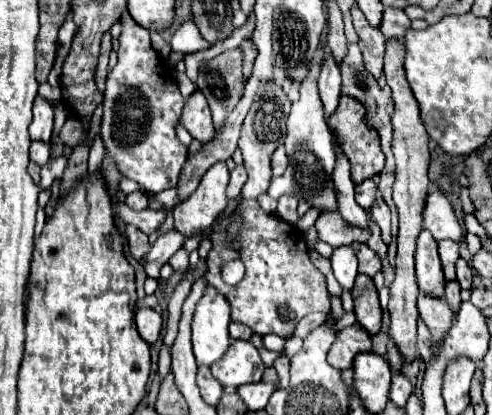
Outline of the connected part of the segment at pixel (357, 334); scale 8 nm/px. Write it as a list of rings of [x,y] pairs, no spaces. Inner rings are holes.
[[[353,324],[337,332],[327,362],[337,370],[345,370],[351,368],[355,354],[361,352],[371,352],[371,338],[359,324]]]

